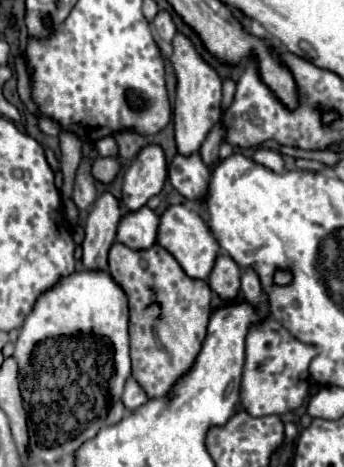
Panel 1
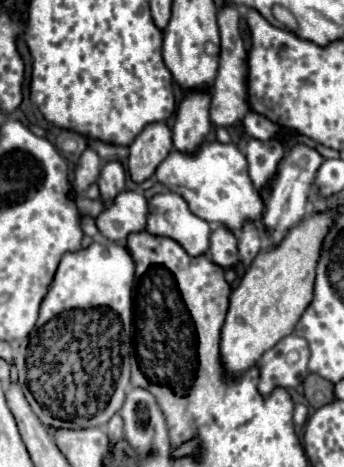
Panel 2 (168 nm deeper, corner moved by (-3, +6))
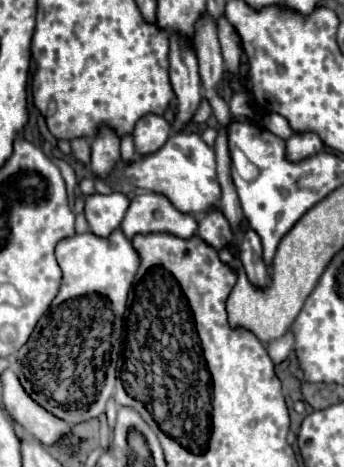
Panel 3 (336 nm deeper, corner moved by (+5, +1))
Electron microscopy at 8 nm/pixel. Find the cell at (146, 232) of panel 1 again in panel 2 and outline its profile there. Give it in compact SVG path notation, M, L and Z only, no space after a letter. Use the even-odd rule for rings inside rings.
M140 190L120 192L114 204L96 218L96 226L112 242L126 242L128 234L144 232L148 220L148 200Z

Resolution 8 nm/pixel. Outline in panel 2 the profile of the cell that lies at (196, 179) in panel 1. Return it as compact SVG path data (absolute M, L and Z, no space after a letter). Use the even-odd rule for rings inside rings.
M188 92L178 108L176 124L172 130L174 148L178 152L196 152L210 132L208 118L210 94L208 92Z

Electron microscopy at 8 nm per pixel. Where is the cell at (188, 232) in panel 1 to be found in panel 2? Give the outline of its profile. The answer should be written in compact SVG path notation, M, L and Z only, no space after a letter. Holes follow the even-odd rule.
M158 194L148 202L146 230L156 236L168 236L176 240L190 256L208 254L210 226L190 212L186 200L180 194Z

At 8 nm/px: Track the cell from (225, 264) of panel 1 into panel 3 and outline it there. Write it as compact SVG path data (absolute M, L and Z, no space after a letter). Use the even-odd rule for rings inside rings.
M212 209L212 213L204 213L204 217L200 219L198 223L198 235L210 243L212 247L216 249L222 249L222 247L228 247L234 233L224 217L224 213L220 213L220 209Z

